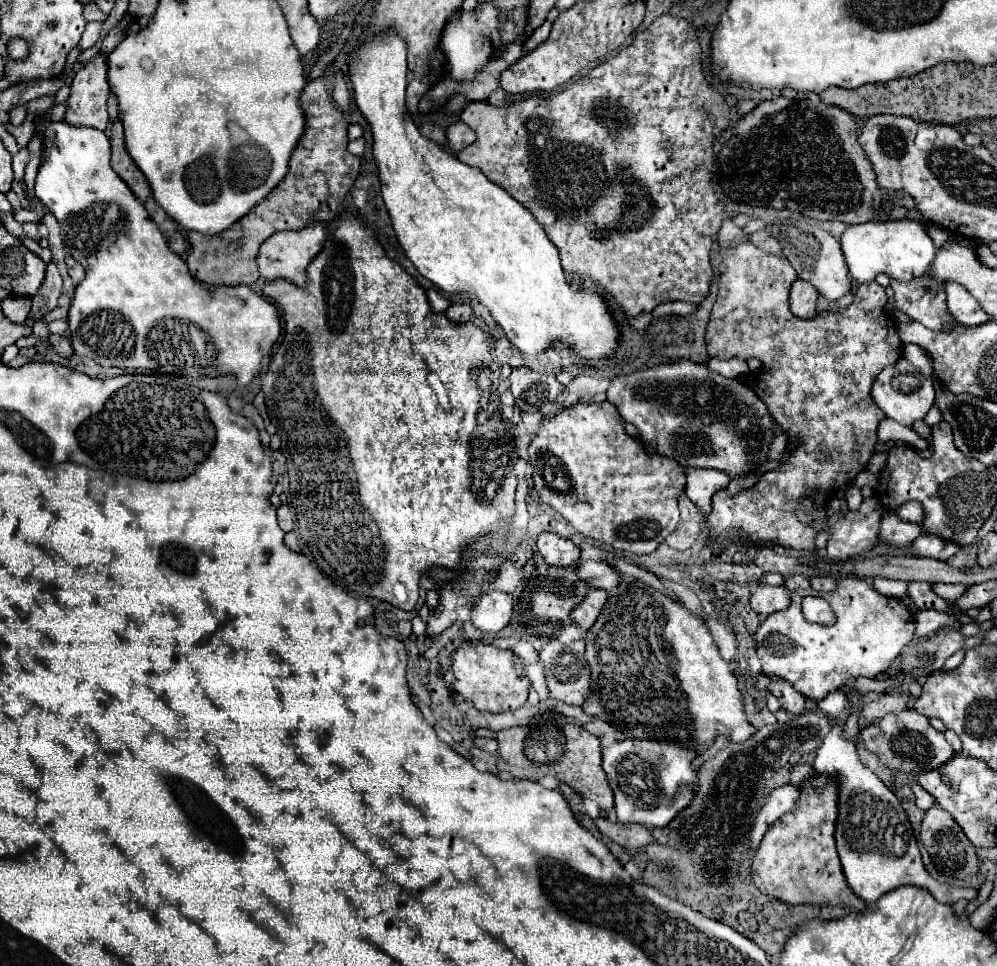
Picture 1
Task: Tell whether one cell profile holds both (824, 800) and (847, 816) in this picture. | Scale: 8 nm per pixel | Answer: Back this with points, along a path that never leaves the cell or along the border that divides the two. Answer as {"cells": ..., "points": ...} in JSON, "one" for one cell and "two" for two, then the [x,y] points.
{"cells":"two","points":[[816,774],[837,781],[835,844],[845,880],[848,882],[849,888],[857,895]]}

